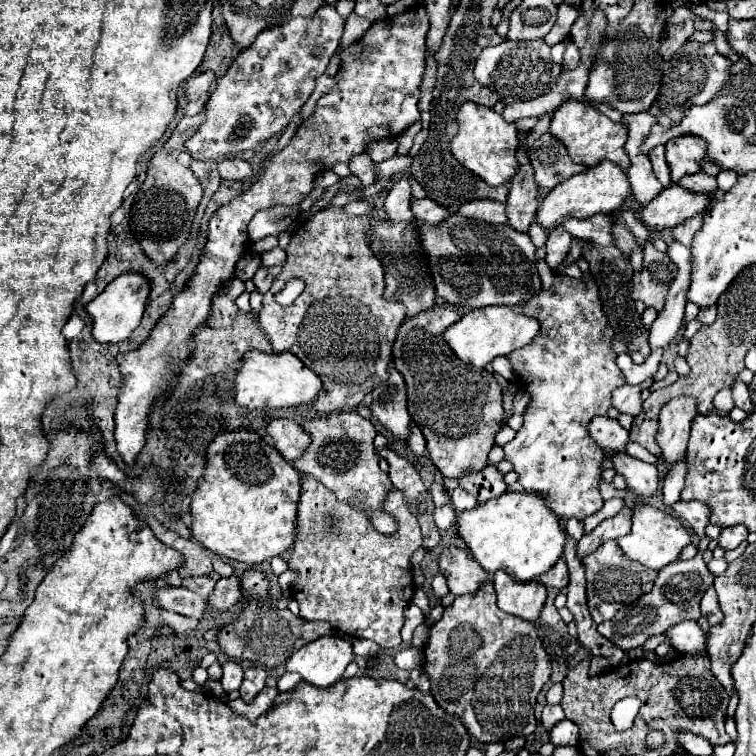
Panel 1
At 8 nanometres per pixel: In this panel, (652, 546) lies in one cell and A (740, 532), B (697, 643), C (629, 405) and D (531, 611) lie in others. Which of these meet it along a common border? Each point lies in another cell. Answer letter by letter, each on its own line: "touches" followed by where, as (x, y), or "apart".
A: apart
B: apart
C: apart
D: apart

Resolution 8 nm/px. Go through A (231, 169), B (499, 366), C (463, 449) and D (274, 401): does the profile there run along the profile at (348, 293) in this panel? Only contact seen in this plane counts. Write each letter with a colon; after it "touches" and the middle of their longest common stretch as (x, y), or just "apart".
A: apart
B: apart
C: touches (395, 339)
D: touches (307, 366)

